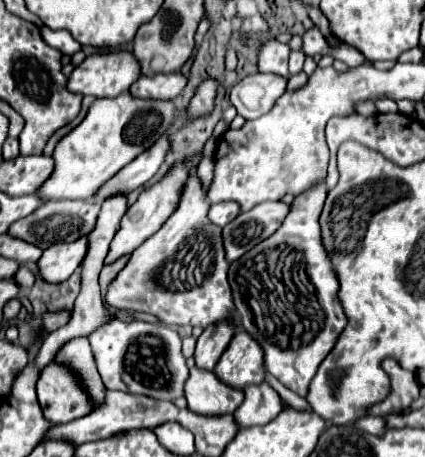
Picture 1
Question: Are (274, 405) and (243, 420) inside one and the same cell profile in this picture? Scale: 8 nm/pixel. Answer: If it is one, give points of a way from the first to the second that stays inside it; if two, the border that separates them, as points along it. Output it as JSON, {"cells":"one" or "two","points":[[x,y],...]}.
{"cells":"one","points":[[253,416]]}

